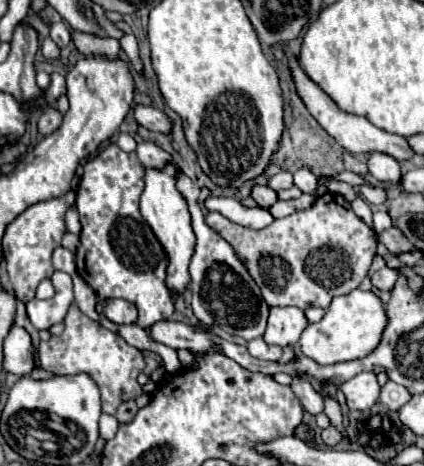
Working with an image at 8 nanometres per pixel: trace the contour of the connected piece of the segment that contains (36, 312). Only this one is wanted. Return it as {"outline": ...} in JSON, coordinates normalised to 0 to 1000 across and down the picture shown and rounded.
{"outline":[[[130,582],[120,603],[125,603],[125,616],[134,624],[125,642],[111,642],[111,646],[78,642],[64,650],[64,676],[87,706],[116,706],[130,693],[144,693],[158,663],[172,650],[167,594],[149,582]]]}

